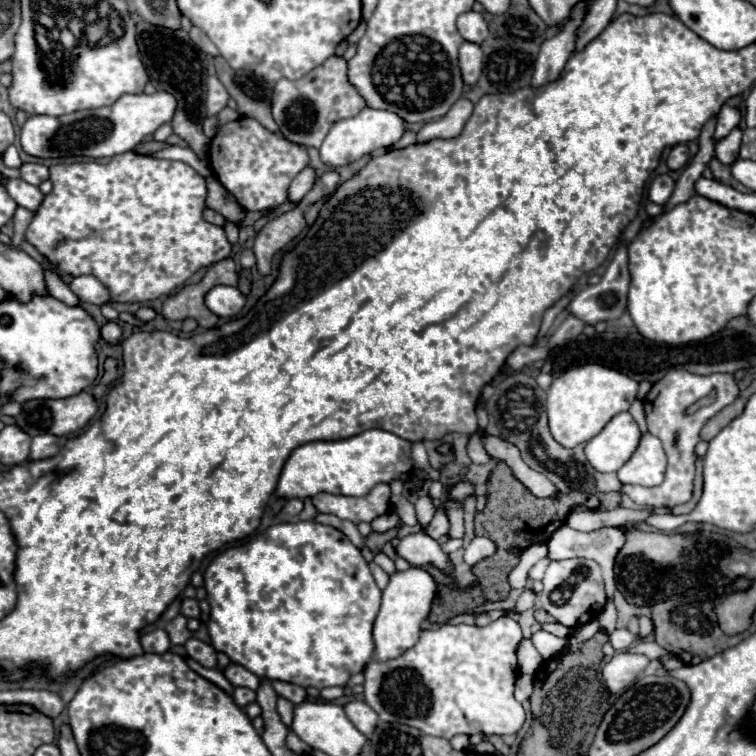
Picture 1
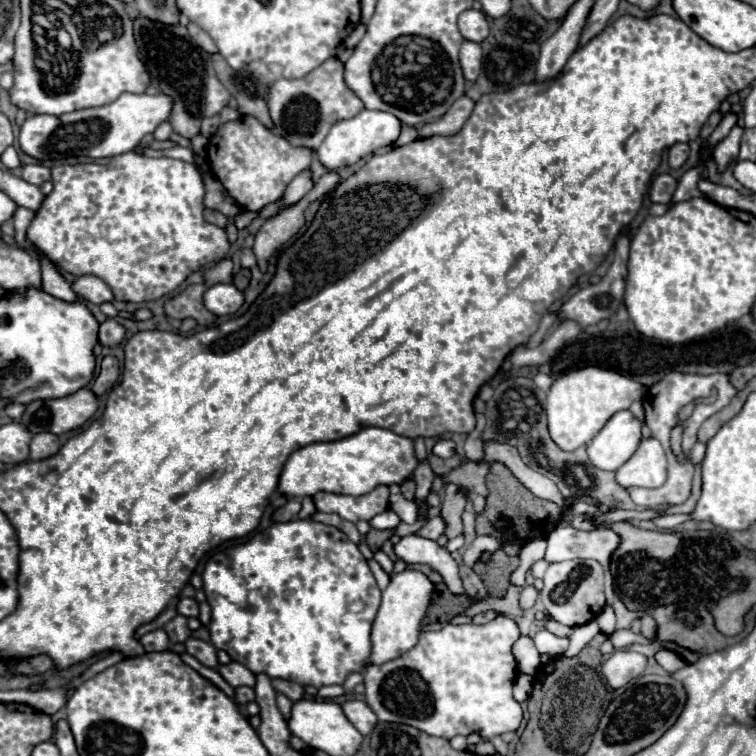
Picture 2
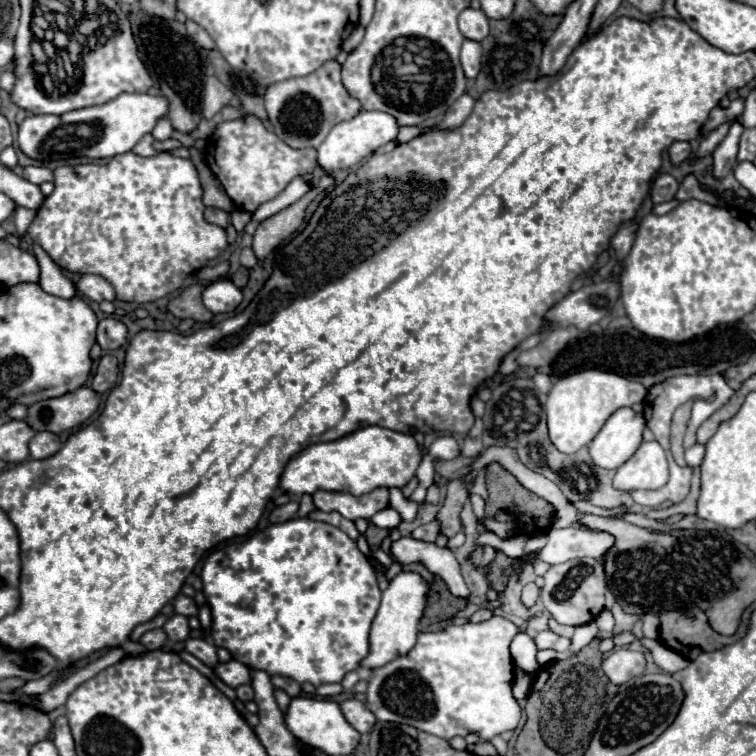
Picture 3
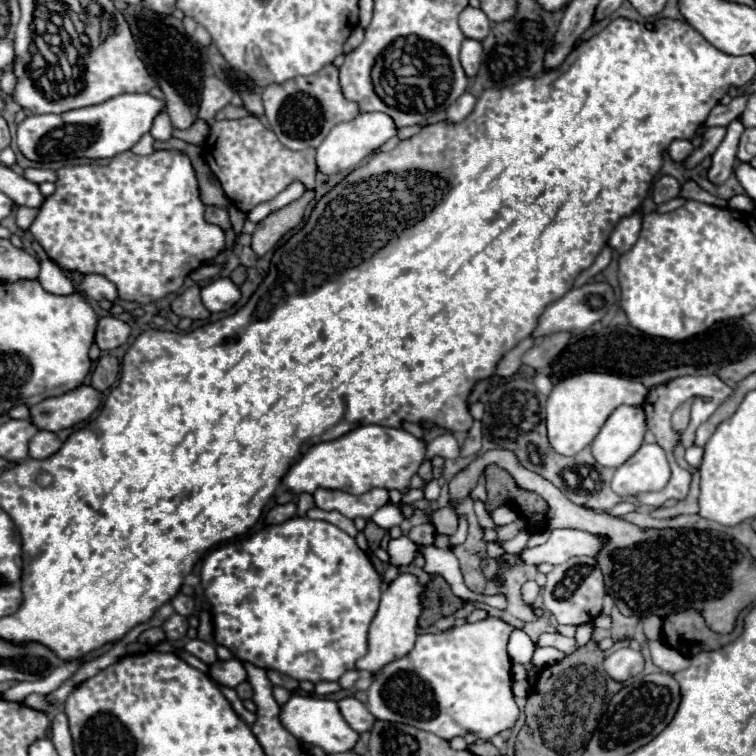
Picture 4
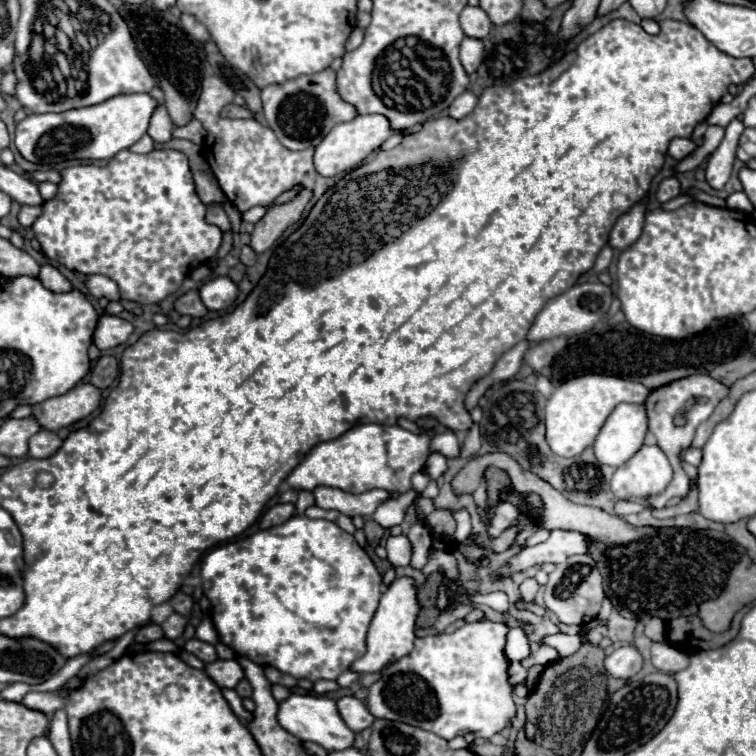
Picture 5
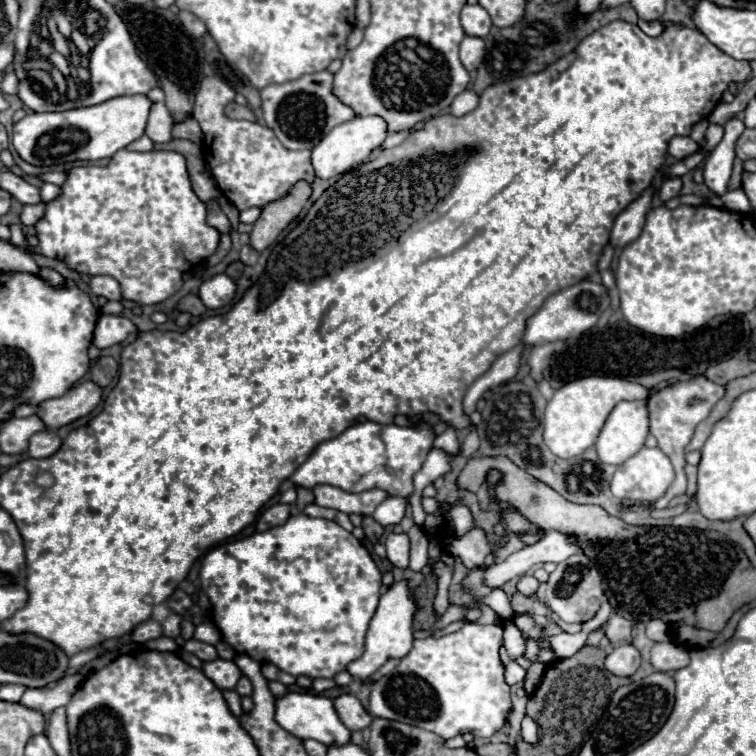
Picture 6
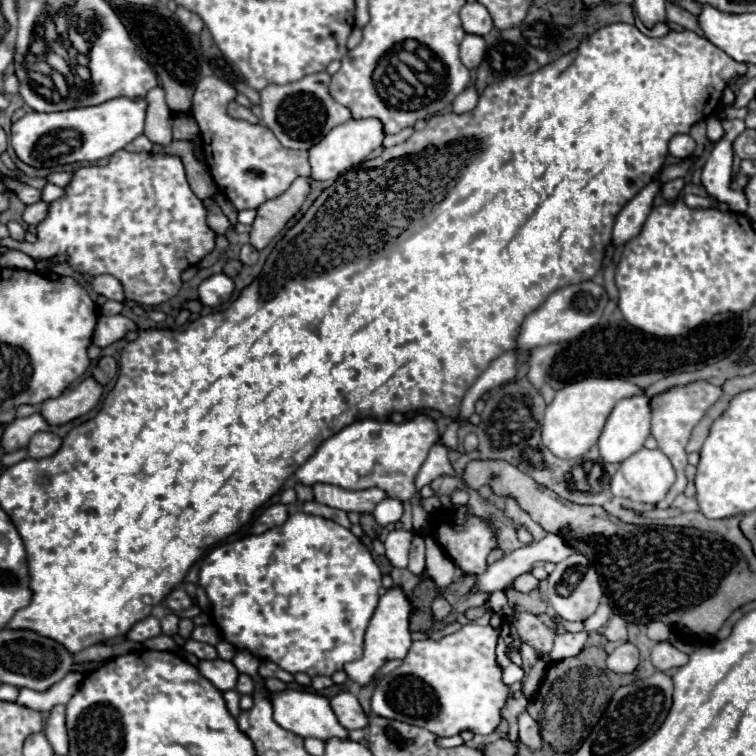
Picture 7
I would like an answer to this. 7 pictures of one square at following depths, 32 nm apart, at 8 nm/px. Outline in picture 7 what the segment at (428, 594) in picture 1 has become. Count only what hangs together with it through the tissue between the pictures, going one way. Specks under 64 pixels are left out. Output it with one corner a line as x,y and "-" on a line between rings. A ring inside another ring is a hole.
392,586
384,596
380,596
378,608
374,612
374,616
370,618
366,636
364,636
364,656
360,660
348,662
344,666
344,672
356,680
358,684
368,684
374,674
378,672
378,668
392,660
392,658
404,658
412,646
412,634
410,634
410,614
412,614
412,604
404,592
402,586

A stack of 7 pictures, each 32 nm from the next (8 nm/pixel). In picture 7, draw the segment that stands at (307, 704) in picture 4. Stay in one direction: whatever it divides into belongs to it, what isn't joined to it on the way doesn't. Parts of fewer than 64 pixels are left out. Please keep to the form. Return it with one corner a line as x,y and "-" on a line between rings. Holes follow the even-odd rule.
284,690
280,694
272,694
272,704
274,704
274,720
284,730
290,730
300,738
318,738
322,742
328,742
332,738
348,740
348,730
336,720
330,700
324,698
322,694
302,692
302,690

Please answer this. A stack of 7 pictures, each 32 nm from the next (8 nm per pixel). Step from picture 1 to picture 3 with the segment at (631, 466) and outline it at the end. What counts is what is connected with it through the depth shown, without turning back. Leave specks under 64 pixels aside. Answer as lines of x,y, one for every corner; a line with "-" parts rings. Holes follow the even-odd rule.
652,440
642,442
634,456
624,462
614,476
618,490
656,490
668,482
668,460
664,448

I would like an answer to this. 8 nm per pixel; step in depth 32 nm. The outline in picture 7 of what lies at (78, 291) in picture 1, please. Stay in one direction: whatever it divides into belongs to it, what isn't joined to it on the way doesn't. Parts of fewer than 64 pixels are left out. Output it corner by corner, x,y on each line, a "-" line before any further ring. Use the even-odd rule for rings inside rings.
104,274
104,276
96,276
96,278
92,280
92,290
94,290
96,294
106,296
108,300
118,300
118,302
124,300
122,284
120,284
114,276
108,276
108,274

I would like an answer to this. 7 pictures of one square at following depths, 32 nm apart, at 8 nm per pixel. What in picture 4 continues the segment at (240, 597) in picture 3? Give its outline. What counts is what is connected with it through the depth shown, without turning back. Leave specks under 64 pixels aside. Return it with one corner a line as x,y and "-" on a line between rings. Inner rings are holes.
296,516
282,524
266,526
264,530
260,530
248,538
224,544
224,546
212,550
204,558
200,578
202,578
202,586
204,586
204,596
208,598
208,602
212,606
214,642
220,646
226,646
234,654
234,658
240,662
250,662
264,670
276,670
276,672
286,674
298,682
308,680
312,684
318,684
318,682
338,682
342,678
342,674
348,670
354,670
356,662
368,652
368,628
370,628
370,622
372,622
372,618
378,610
378,604
380,604
380,574
374,570
370,558
356,546
356,540
350,538
346,532
342,532
338,526
334,526
330,522

